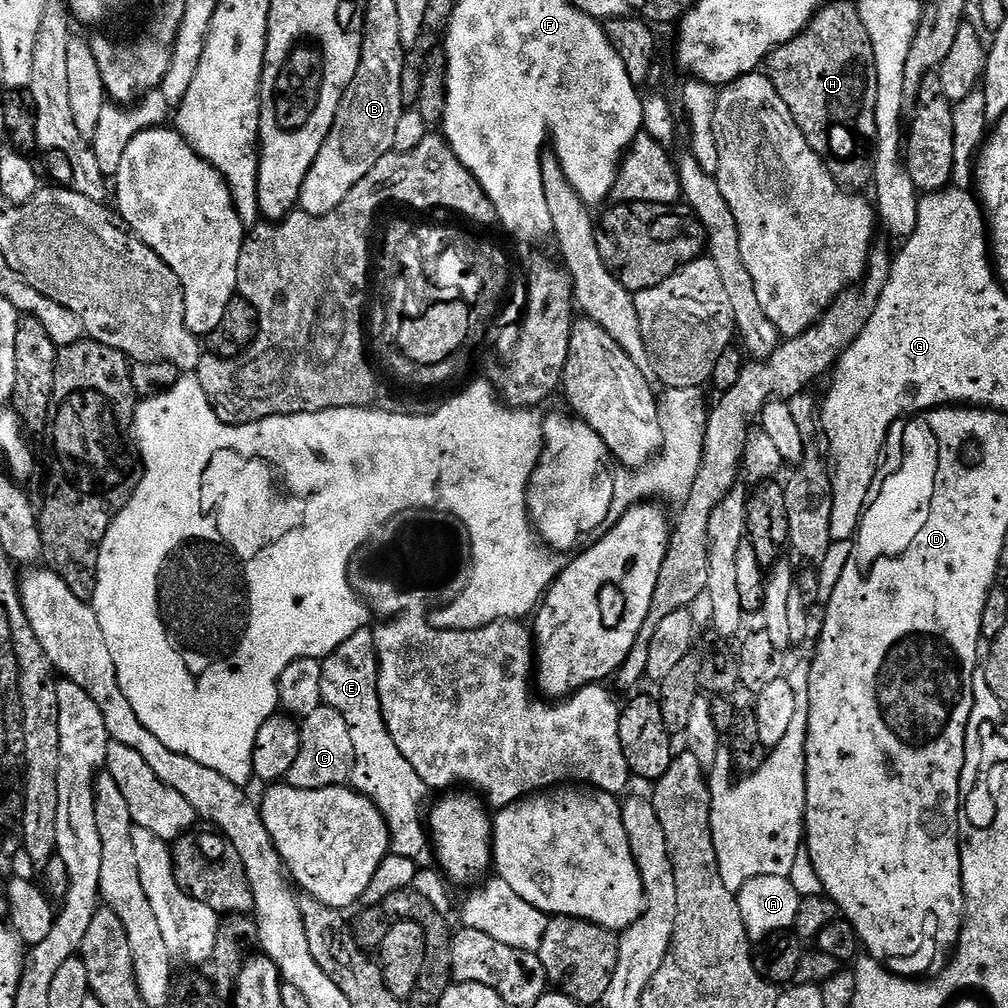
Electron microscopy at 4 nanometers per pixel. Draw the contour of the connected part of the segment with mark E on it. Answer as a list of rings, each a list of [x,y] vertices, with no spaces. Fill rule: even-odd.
[[[371,627],[359,628],[338,650],[325,656],[322,661],[322,698],[324,704],[333,707],[342,714],[349,727],[351,741],[354,742],[354,758],[356,766],[352,772],[350,784],[361,796],[365,796],[382,814],[388,823],[388,838],[390,852],[393,856],[410,858],[418,866],[433,863],[434,848],[430,843],[430,828],[426,823],[426,804],[424,799],[430,796],[430,790],[418,778],[414,766],[402,758],[398,746],[394,746],[394,738],[390,738],[390,730],[384,721],[384,714],[380,709],[380,695],[378,694],[378,678],[380,677],[380,658],[376,655],[376,637]]]

